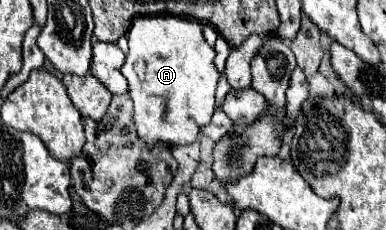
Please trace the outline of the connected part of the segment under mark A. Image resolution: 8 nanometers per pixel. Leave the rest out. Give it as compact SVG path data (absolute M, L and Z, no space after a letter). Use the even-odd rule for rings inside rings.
M136 16L132 28L128 30L130 52L122 66L122 74L128 80L128 94L134 102L134 124L138 136L148 144L164 142L170 146L192 144L204 124L212 120L214 114L214 90L220 80L220 72L214 66L214 48L206 44L202 34L202 24L196 20L180 16Z

